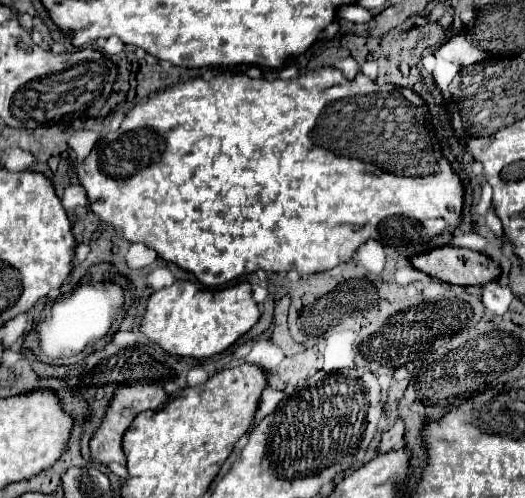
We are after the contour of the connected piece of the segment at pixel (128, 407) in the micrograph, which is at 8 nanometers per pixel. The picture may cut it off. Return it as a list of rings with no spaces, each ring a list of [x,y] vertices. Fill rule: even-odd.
[[[133,384],[133,386],[121,386],[113,392],[107,412],[103,416],[103,422],[99,424],[99,428],[93,432],[91,440],[89,440],[89,448],[91,448],[91,456],[95,458],[95,462],[99,464],[111,464],[111,462],[119,462],[125,464],[125,456],[123,456],[123,448],[121,448],[121,440],[125,430],[131,426],[133,418],[145,410],[159,410],[165,402],[169,400],[169,394],[157,386],[157,384]]]

